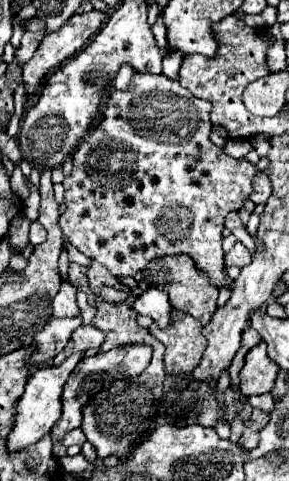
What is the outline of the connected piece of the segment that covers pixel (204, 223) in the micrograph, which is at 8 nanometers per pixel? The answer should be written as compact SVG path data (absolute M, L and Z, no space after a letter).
M135 73L131 77L131 83L129 83L127 89L111 91L107 101L105 101L105 107L101 111L101 121L89 131L89 135L85 135L79 141L77 151L73 153L73 171L63 181L67 209L59 217L59 227L61 227L63 235L69 239L69 245L73 245L77 251L81 251L87 257L97 259L115 277L131 277L137 271L145 269L145 265L151 259L157 259L157 257L163 257L163 255L183 253L183 255L189 255L195 261L195 267L199 267L199 271L205 271L205 275L211 279L211 283L215 283L217 289L221 289L221 287L233 289L233 281L225 275L225 265L223 265L223 255L225 253L221 249L221 239L223 239L221 231L223 231L223 221L225 221L227 213L229 211L237 211L243 205L243 201L251 195L251 181L253 181L257 169L255 169L255 165L251 165L245 159L233 159L233 157L225 155L223 149L215 147L209 141L209 131L211 131L209 113L211 113L211 103L197 99L185 87L181 87L179 81L173 81L173 79L165 77L165 75Z

